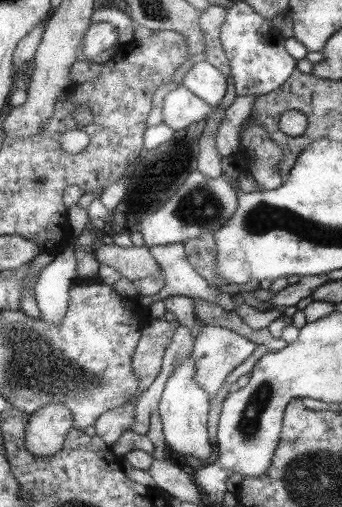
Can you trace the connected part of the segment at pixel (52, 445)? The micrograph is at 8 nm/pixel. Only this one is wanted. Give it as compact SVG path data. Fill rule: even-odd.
M50 403L33 414L27 432L28 449L40 457L60 454L76 420L72 409L64 403Z

